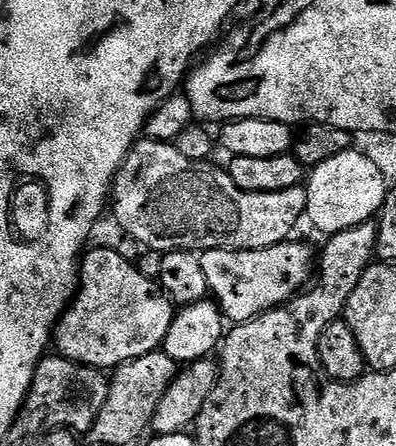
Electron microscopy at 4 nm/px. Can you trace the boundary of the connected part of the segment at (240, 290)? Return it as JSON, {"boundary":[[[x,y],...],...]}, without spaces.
{"boundary":[[[291,238],[284,244],[260,250],[207,248],[201,253],[209,295],[220,305],[227,321],[242,324],[246,320],[254,320],[268,310],[287,304],[307,287],[316,264],[316,256],[315,253],[310,253],[308,245],[297,244],[296,240]]]}

